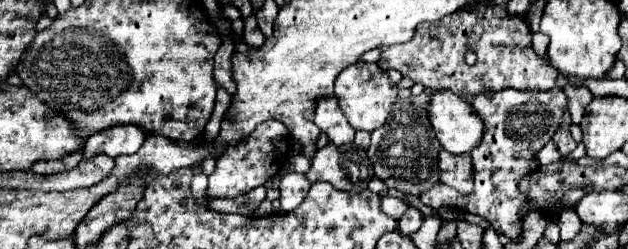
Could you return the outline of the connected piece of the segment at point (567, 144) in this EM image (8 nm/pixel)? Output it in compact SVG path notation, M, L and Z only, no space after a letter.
M564 112L564 122L562 122L562 126L560 126L560 130L554 134L554 144L556 144L556 148L558 148L558 152L560 154L570 154L574 148L576 148L576 142L574 142L574 138L570 136L570 126L572 126L572 120L570 120L570 114L568 112Z

